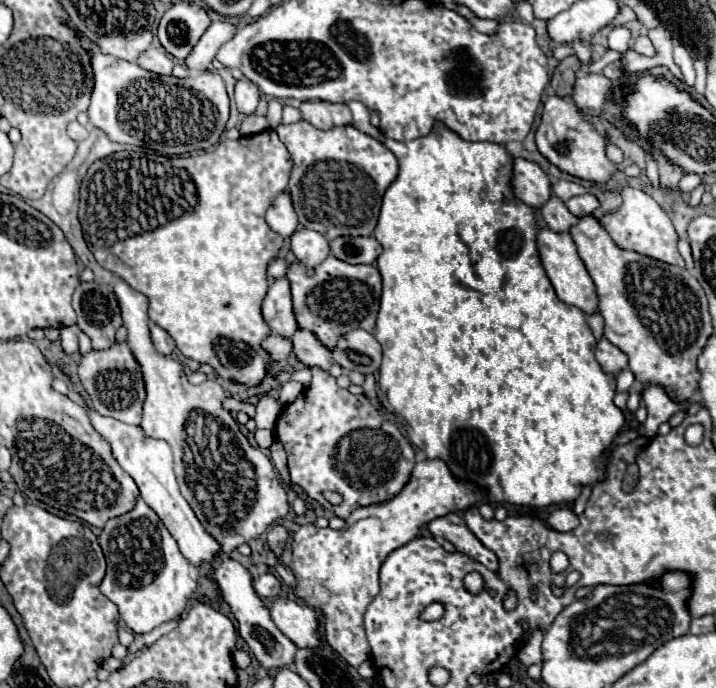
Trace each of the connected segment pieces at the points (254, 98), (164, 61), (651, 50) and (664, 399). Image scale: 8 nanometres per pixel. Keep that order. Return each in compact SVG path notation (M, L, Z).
M239 79L235 83L235 103L241 115L255 113L255 107L259 103L259 89L249 79Z
M149 47L145 53L141 53L137 57L137 63L157 75L171 75L173 71L173 59L155 47Z
M645 35L637 37L637 41L635 41L635 51L641 53L641 55L647 55L647 57L655 57L655 47L653 47L653 43L649 41L649 37L645 37Z
M643 385L641 401L647 407L647 421L639 427L639 435L645 439L651 439L657 435L657 427L669 417L681 409L687 409L687 403L675 403L663 387L659 385Z

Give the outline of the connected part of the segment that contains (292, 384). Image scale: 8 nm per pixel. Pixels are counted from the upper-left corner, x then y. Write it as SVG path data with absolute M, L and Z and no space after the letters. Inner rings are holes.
M287 381L287 383L281 387L281 393L279 393L281 405L287 405L287 403L295 401L301 391L303 391L303 385L301 385L301 383L297 383L297 381Z

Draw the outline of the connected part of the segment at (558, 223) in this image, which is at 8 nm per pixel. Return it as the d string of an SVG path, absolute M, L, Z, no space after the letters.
M555 195L549 199L547 205L541 207L541 215L543 215L543 221L547 221L549 229L555 233L567 233L579 221L579 217L569 213L565 203Z

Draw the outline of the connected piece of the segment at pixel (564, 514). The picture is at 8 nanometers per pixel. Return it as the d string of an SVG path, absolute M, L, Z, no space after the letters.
M567 505L567 507L561 507L555 513L551 513L547 523L557 531L571 531L571 529L575 529L579 525L579 519L573 513L573 507Z

